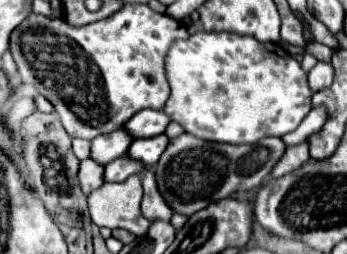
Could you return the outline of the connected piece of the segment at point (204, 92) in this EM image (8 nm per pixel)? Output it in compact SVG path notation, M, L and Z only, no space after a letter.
M199 31L185 41L175 41L165 65L171 97L163 111L173 121L183 125L187 133L207 141L241 145L255 143L263 137L283 137L285 133L293 131L311 111L313 91L307 83L307 73L279 43L259 43L253 37L243 37L237 33Z

